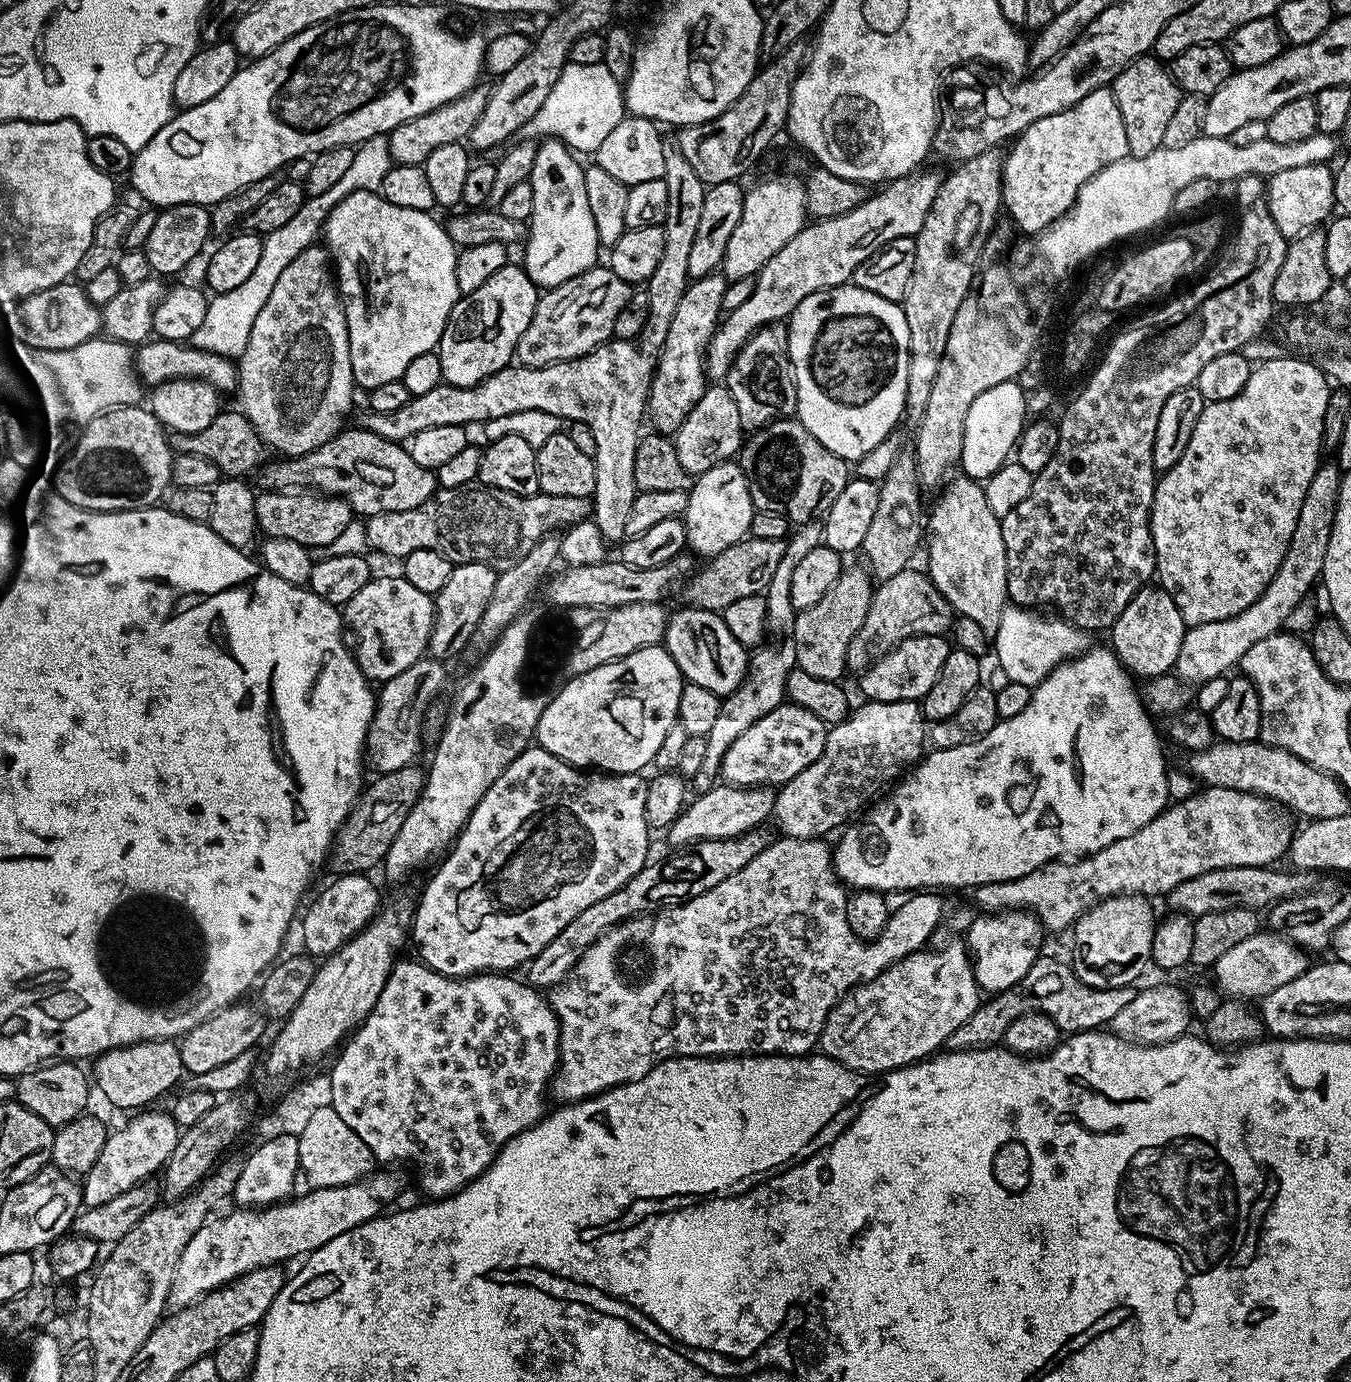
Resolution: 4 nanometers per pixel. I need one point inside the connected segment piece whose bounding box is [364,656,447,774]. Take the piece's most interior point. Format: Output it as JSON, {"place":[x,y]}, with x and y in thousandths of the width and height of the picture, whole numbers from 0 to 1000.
{"place":[298,508]}

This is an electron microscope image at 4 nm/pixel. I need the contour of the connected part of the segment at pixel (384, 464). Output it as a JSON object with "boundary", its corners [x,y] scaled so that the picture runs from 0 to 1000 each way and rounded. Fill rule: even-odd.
{"boundary":[[[266,308],[259,310],[229,329],[207,331],[205,336],[193,338],[192,352],[196,356],[233,355],[250,359],[257,362],[261,371],[266,375],[283,370],[309,369],[323,355],[322,341],[309,337],[298,321],[286,318]]]}

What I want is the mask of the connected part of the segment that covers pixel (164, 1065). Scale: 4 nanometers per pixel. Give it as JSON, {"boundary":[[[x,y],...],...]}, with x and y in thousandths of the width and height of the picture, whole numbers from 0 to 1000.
{"boundary":[[[106,753],[101,755],[94,755],[90,758],[85,758],[81,761],[76,761],[70,765],[71,779],[70,776],[70,784],[74,787],[74,790],[86,802],[101,802],[98,803],[107,803],[115,797],[118,793],[121,793],[124,789],[127,790],[138,779],[133,757],[130,753]]]}

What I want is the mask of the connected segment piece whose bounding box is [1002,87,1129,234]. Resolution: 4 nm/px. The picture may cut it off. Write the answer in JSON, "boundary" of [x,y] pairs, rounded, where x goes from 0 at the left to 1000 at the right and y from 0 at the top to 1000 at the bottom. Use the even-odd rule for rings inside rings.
{"boundary":[[[822,63],[813,64],[801,74],[786,80],[783,82],[777,82],[774,85],[768,85],[762,93],[751,99],[750,106],[743,113],[743,143],[742,145],[745,153],[758,168],[769,169],[779,162],[784,156],[788,156],[796,145],[799,135],[810,126],[813,126],[819,120],[832,115],[836,112],[833,103],[833,91],[830,91],[830,82],[828,80],[828,74],[825,71]]]}

